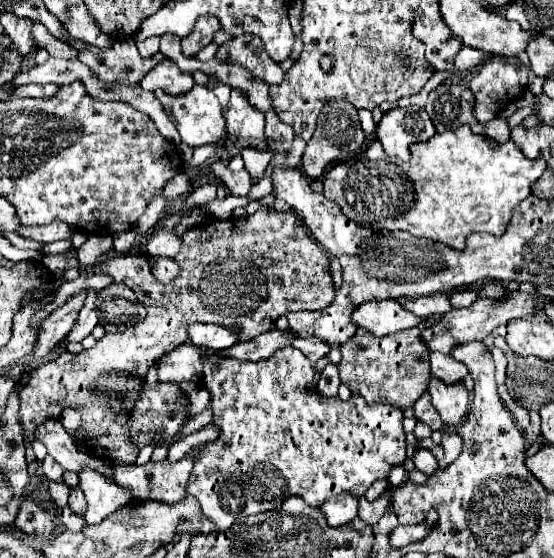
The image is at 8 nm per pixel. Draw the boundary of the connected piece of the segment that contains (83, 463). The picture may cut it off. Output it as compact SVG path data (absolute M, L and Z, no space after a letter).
M46 421L36 429L38 439L46 445L48 453L68 471L80 473L84 467L94 469L96 473L104 475L106 479L112 479L112 463L104 461L104 459L96 459L90 457L82 451L78 451L78 447L74 445L74 437L64 431L64 427L58 421Z

